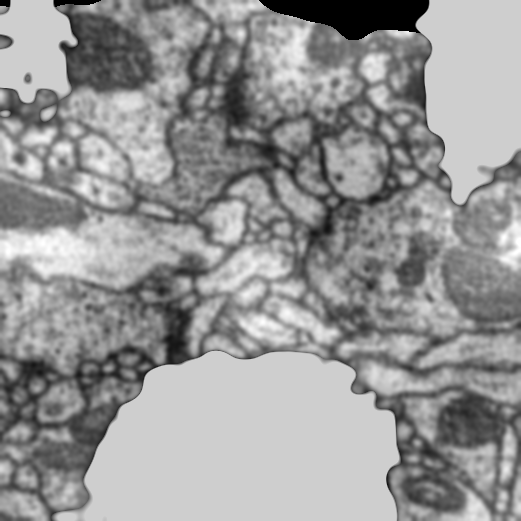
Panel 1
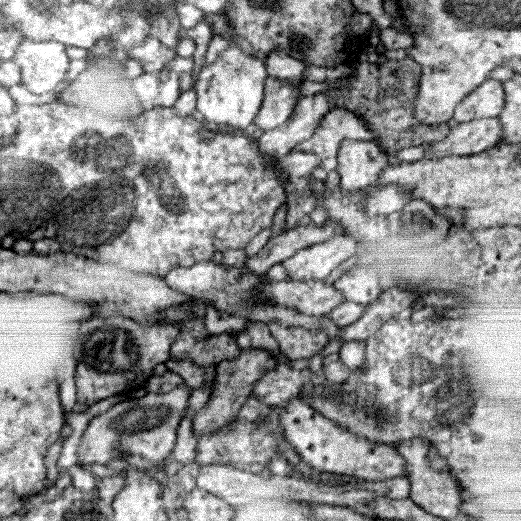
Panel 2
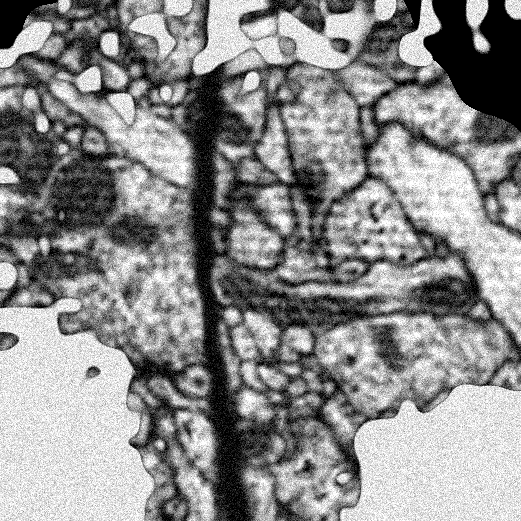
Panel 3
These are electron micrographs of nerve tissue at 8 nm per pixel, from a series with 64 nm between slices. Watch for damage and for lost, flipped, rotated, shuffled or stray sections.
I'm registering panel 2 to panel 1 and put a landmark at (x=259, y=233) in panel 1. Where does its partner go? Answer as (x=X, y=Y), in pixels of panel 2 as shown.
(x=322, y=168)

